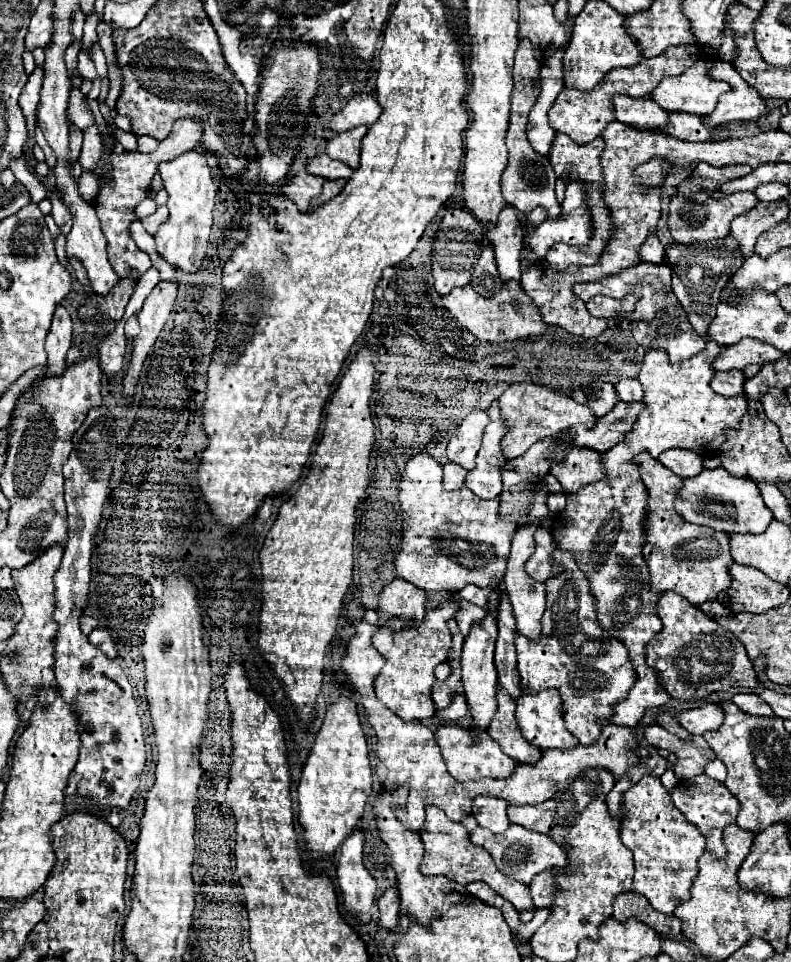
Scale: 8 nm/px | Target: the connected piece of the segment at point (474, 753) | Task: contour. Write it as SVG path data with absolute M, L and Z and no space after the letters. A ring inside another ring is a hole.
M457 723L453 725L441 725L435 731L435 739L441 747L441 753L445 757L447 769L449 773L457 779L457 781L471 781L471 779L483 779L483 777L491 777L491 779L509 779L509 775L513 775L517 763L505 755L501 751L501 747L497 745L497 741L493 741L489 735L481 735L481 739L475 743L469 735L469 729L459 727Z

